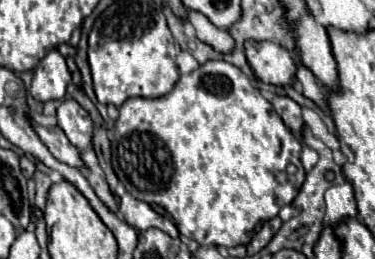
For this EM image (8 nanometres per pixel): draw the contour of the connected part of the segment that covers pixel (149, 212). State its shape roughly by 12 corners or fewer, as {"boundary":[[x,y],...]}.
{"boundary":[[125,193],[119,217],[139,231],[157,227],[171,237],[179,231],[145,201]]}

